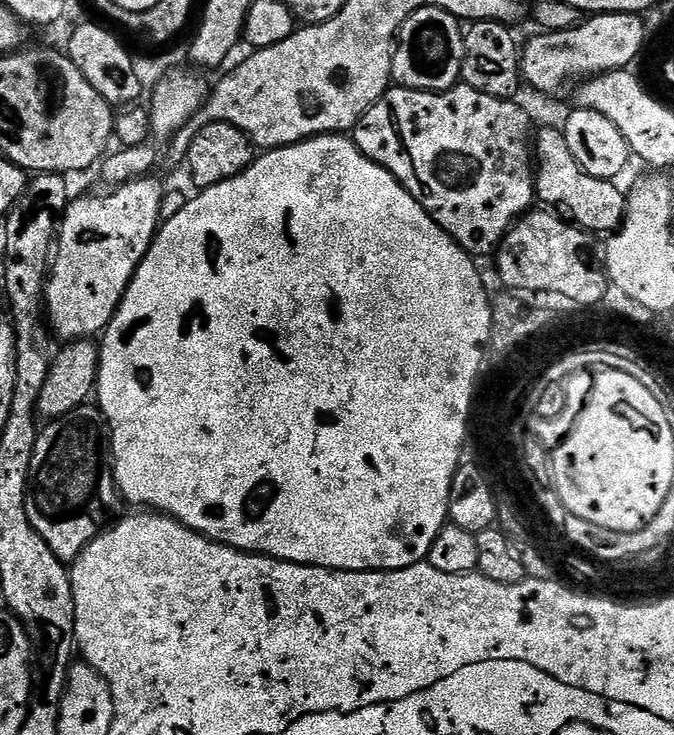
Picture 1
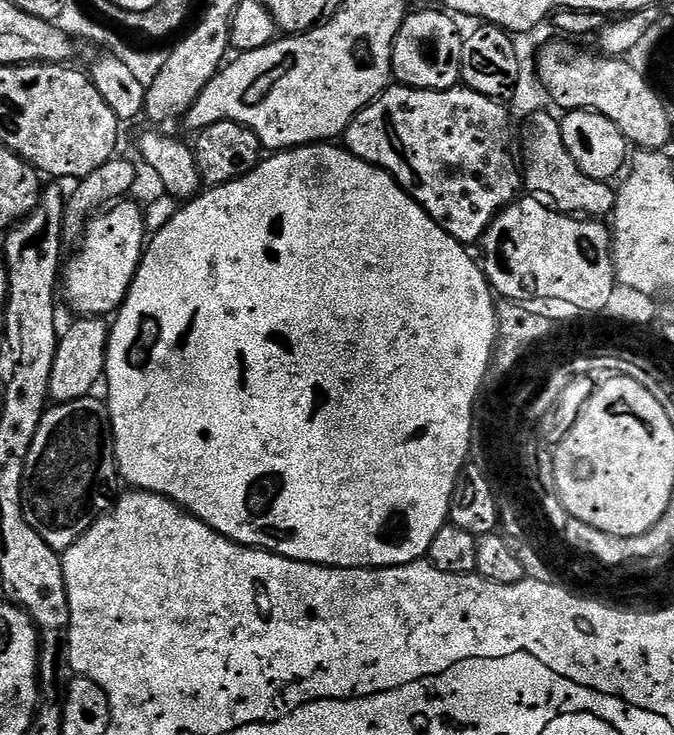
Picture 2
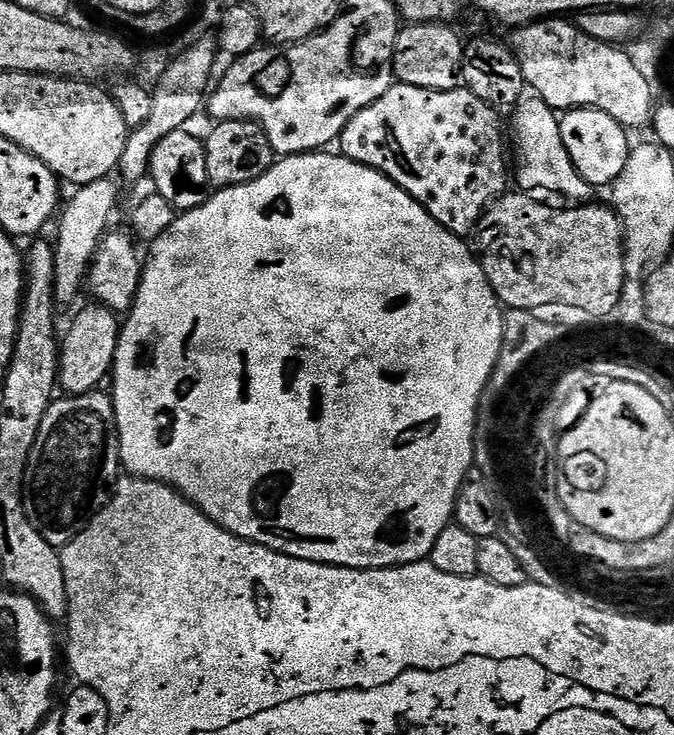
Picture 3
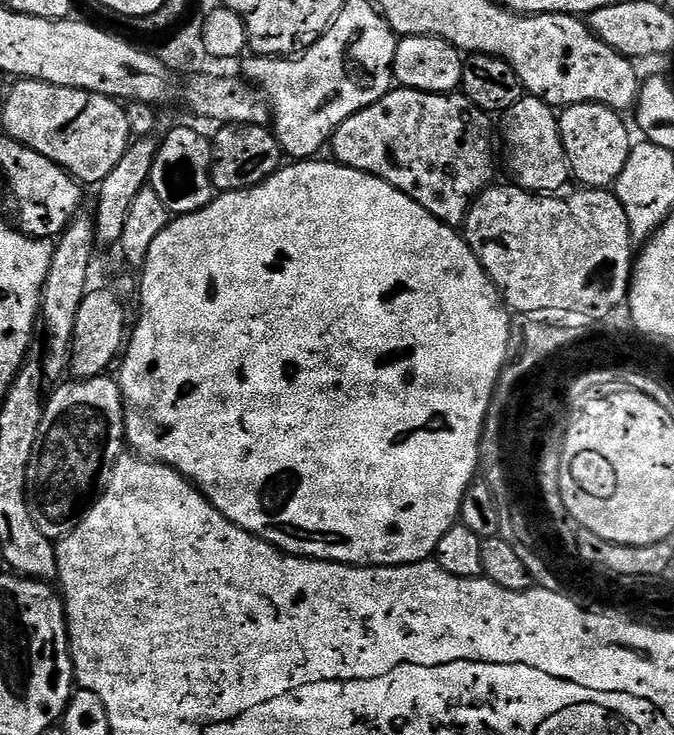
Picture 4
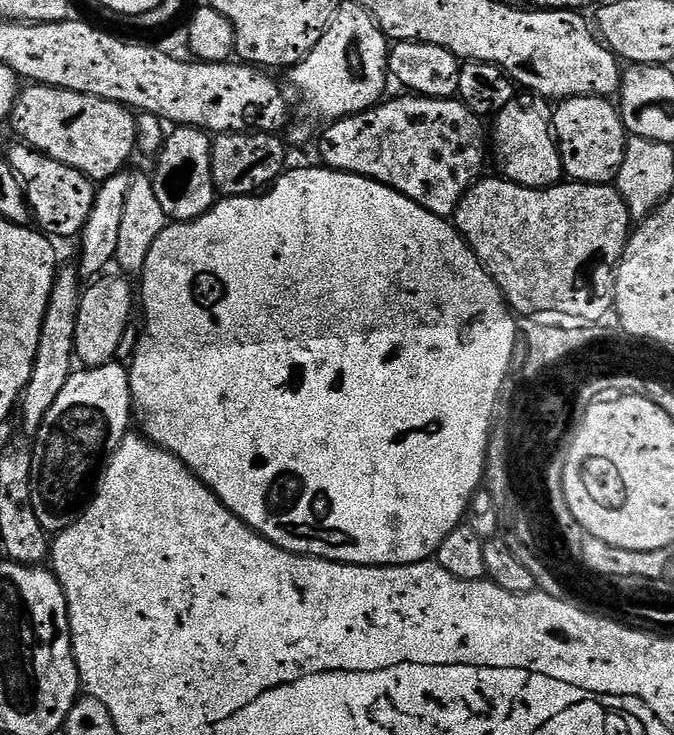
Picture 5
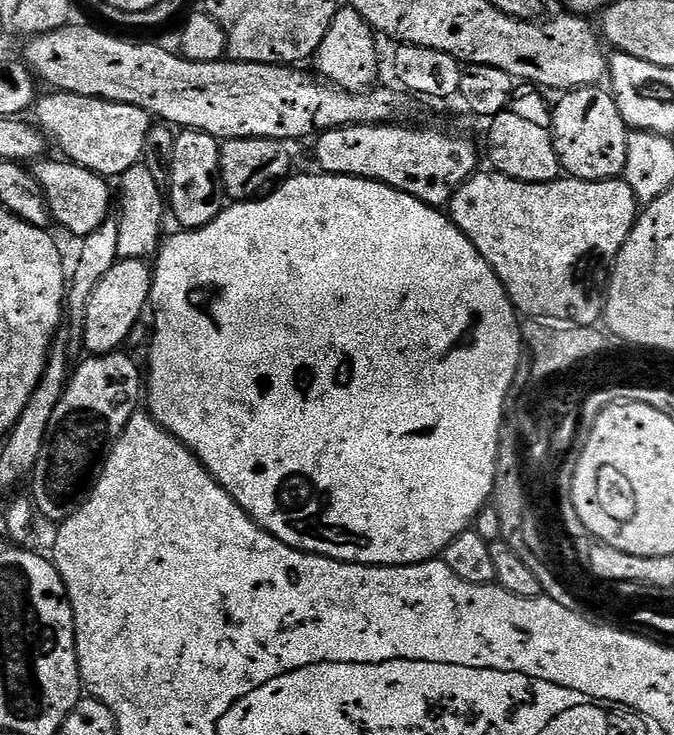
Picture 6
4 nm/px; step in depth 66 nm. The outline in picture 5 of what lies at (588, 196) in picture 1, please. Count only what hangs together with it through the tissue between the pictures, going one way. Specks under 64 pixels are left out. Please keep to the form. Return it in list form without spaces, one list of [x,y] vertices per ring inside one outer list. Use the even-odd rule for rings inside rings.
[[[512,101],[506,110],[494,117],[493,124],[496,125],[490,128],[490,144],[496,147],[499,175],[527,188],[553,188],[565,179],[565,174],[549,109],[544,109],[540,104],[520,103]]]

